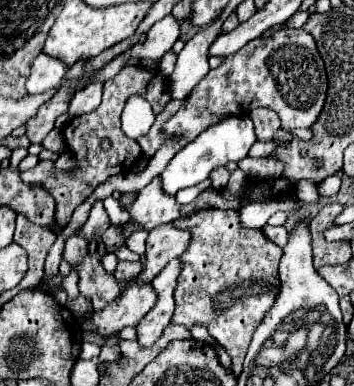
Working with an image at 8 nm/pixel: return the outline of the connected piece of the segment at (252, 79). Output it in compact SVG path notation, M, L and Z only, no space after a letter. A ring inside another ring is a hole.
M279 29L271 37L257 37L251 41L251 45L245 45L239 49L239 53L233 53L231 57L225 57L223 63L217 69L211 69L189 93L187 105L181 107L167 123L165 131L175 135L177 141L165 143L147 163L147 167L141 173L121 173L115 177L109 177L105 183L101 183L93 195L79 205L71 217L70 222L63 228L62 234L57 236L57 241L49 249L49 255L45 259L45 277L41 283L43 291L49 291L47 281L53 279L59 273L61 253L63 253L65 239L73 236L85 223L89 211L95 199L105 199L113 191L129 193L129 191L141 191L155 175L159 175L171 157L187 143L191 143L203 129L209 125L215 125L221 121L221 117L237 117L247 115L255 107L269 107L273 109L281 119L283 131L293 131L298 128L310 128L315 125L315 119L319 119L319 113L323 111L327 97L327 73L323 59L317 51L317 45L309 33L303 29Z

